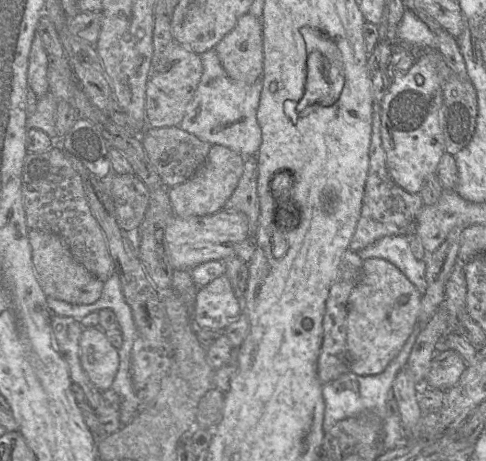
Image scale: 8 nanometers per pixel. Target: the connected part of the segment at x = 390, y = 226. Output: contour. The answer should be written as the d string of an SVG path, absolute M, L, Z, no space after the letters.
M372 103L372 132L369 147L369 168L364 189L360 218L351 238L349 249L357 252L386 236L405 236L415 232L423 202L419 194L405 191L391 178L381 141L381 103Z

